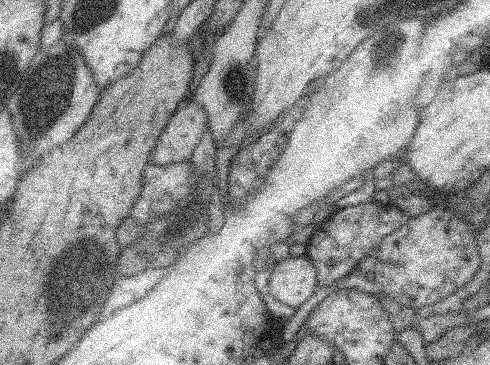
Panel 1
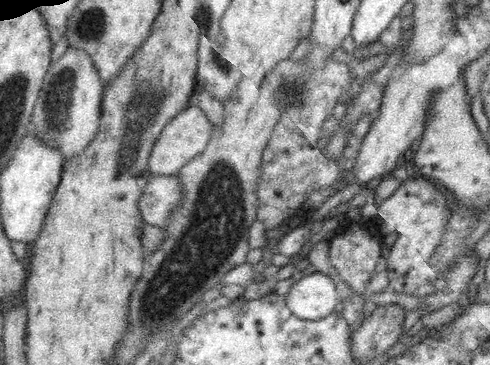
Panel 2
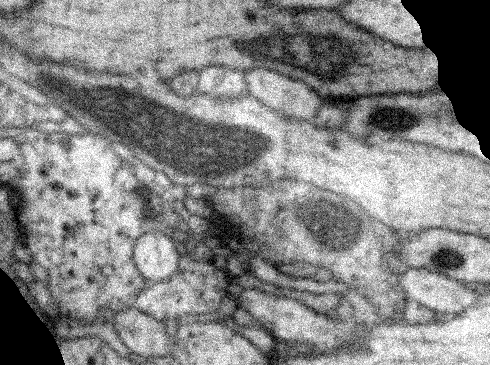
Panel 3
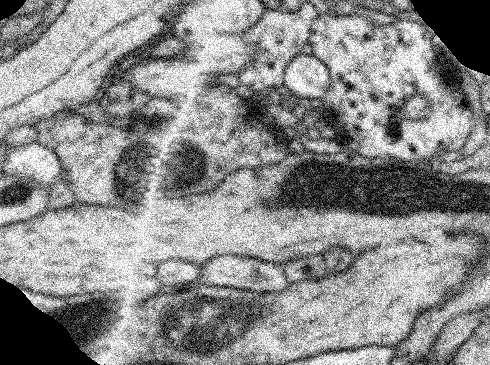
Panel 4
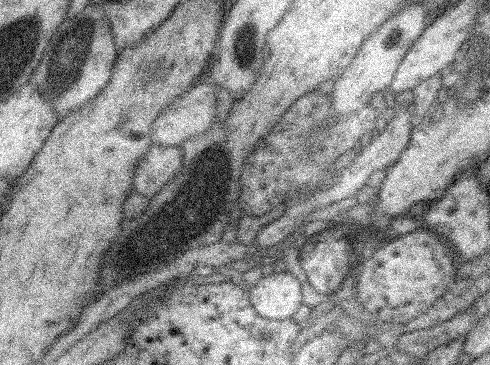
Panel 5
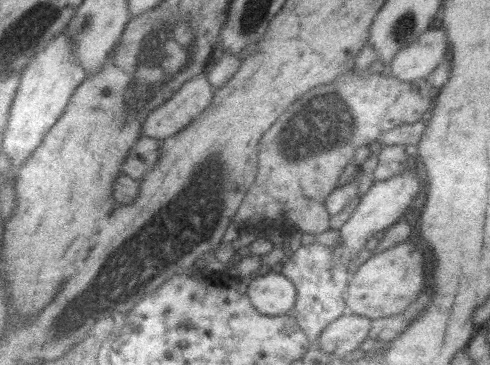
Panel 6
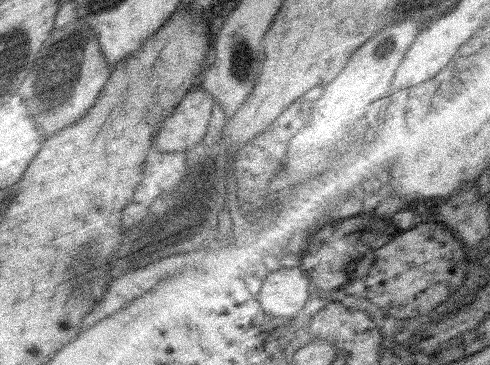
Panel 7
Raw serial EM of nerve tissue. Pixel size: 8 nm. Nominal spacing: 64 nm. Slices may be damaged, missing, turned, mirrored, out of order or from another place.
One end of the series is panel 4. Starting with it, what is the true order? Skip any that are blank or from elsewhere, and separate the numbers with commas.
4, 6, 3, 2, 5, 7, 1

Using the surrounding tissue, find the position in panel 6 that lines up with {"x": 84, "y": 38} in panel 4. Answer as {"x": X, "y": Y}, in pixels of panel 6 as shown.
{"x": 466, "y": 181}

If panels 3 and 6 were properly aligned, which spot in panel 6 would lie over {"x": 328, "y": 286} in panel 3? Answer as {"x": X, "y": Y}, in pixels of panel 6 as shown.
{"x": 374, "y": 151}

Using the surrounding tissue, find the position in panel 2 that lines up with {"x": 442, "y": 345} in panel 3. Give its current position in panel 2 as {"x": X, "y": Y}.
{"x": 431, "y": 10}

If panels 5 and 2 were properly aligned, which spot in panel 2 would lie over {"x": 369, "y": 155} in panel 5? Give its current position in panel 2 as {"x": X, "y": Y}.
{"x": 347, "y": 115}

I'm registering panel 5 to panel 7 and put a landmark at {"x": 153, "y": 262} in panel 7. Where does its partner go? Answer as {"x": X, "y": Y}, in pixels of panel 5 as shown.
{"x": 158, "y": 258}

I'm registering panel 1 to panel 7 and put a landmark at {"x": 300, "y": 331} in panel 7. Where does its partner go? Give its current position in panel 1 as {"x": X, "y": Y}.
{"x": 307, "y": 319}

